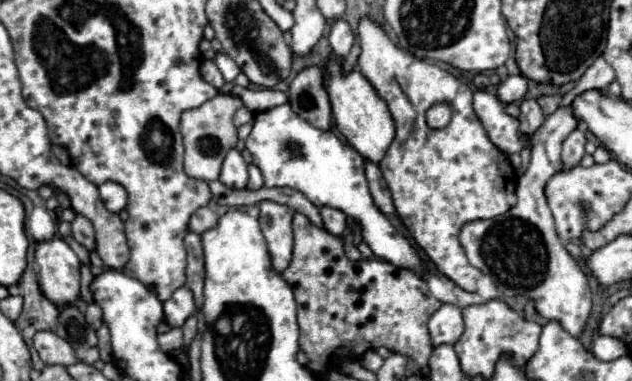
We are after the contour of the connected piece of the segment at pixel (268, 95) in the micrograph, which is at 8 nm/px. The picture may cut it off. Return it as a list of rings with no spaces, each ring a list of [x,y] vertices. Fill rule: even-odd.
[[[269,89],[255,91],[255,111],[265,111],[271,107],[283,105],[285,101],[287,101],[287,95],[281,91],[269,91]]]

